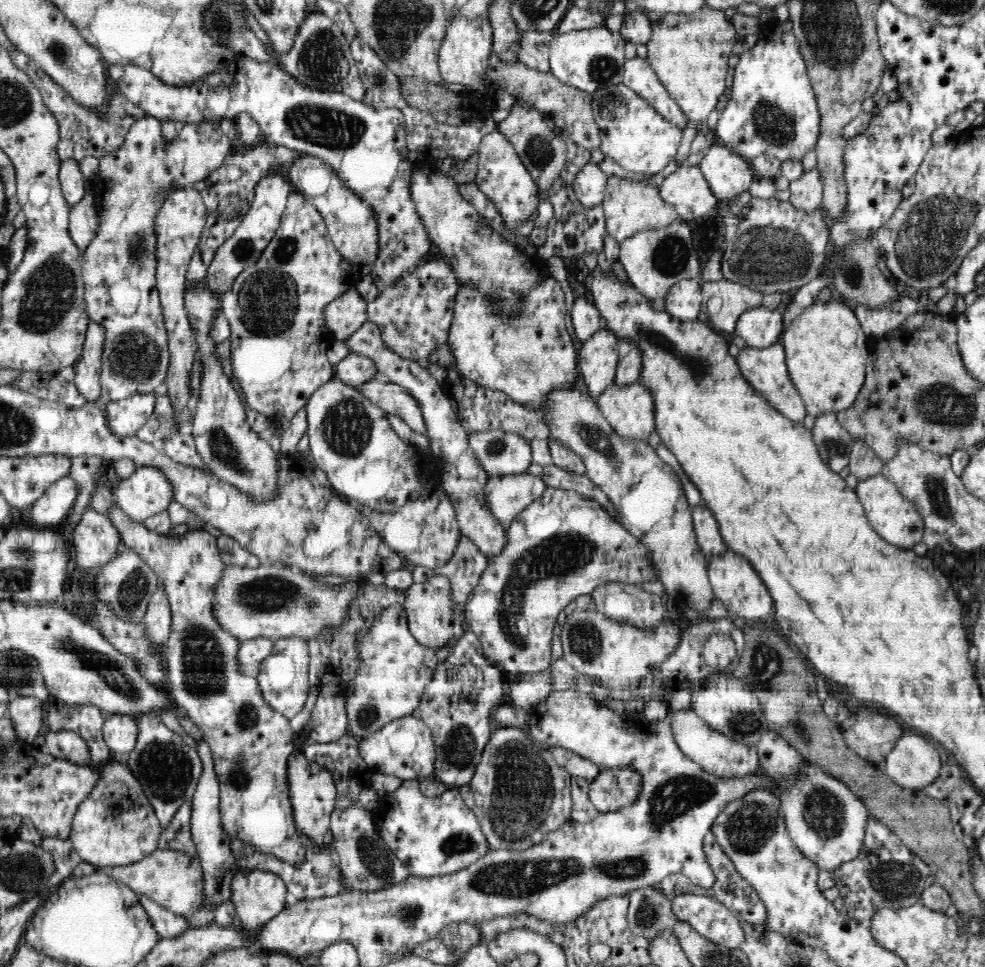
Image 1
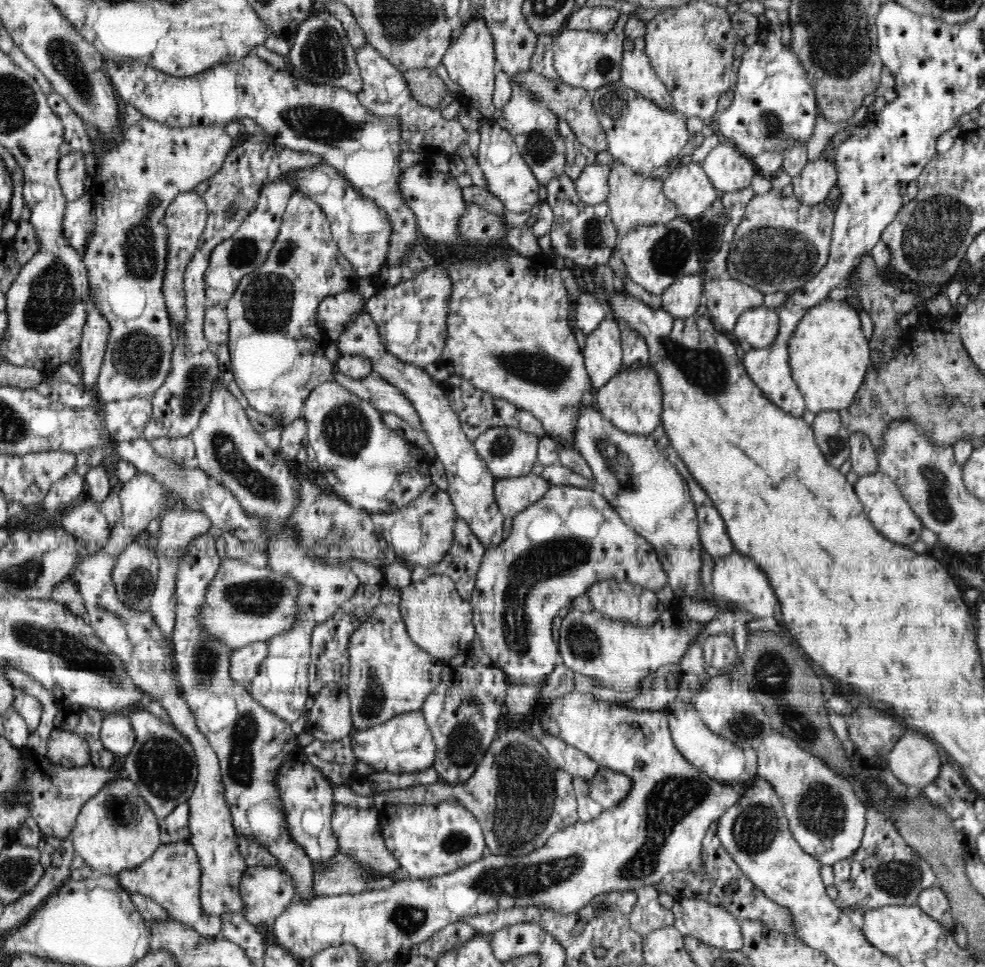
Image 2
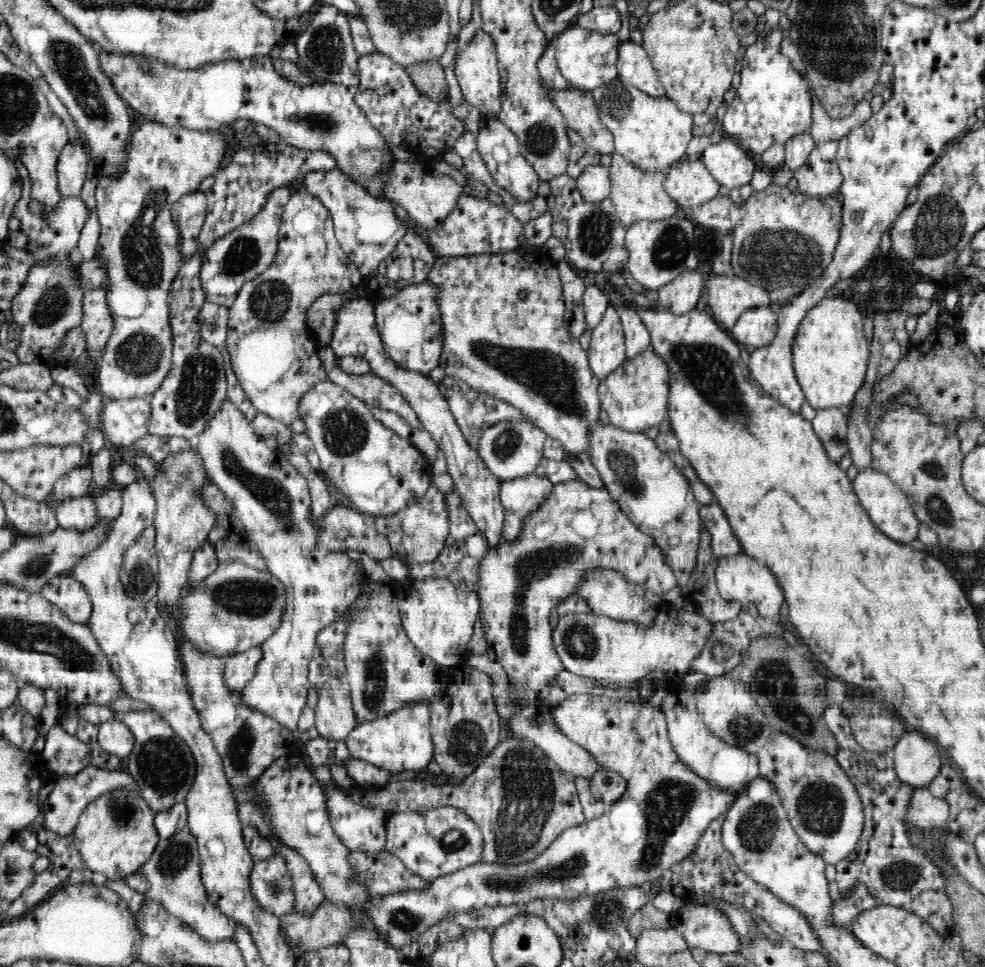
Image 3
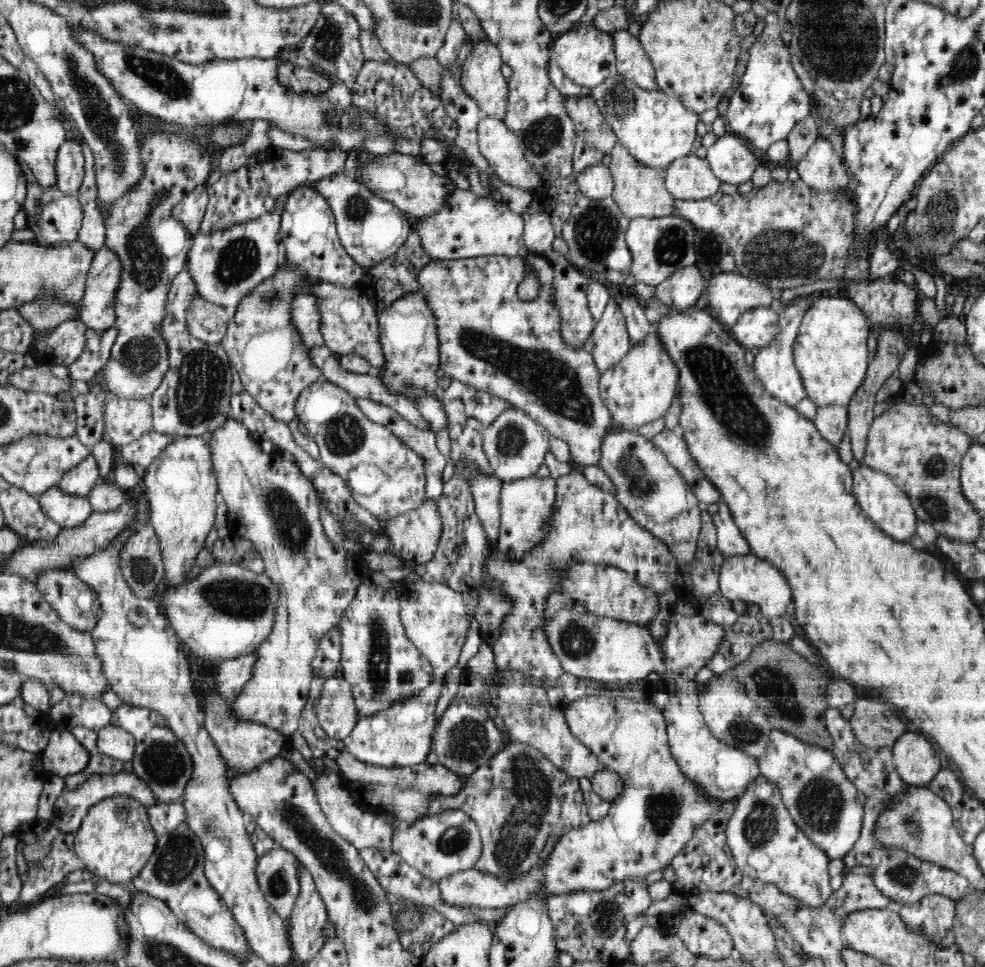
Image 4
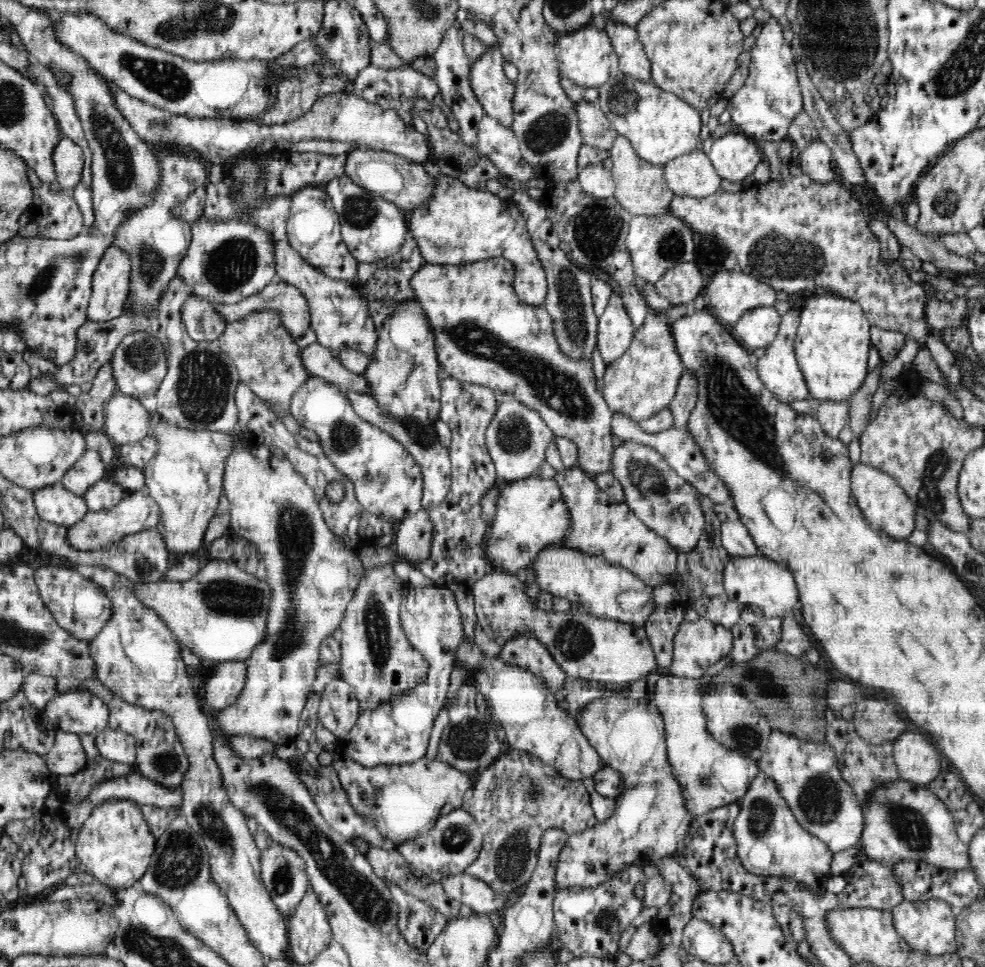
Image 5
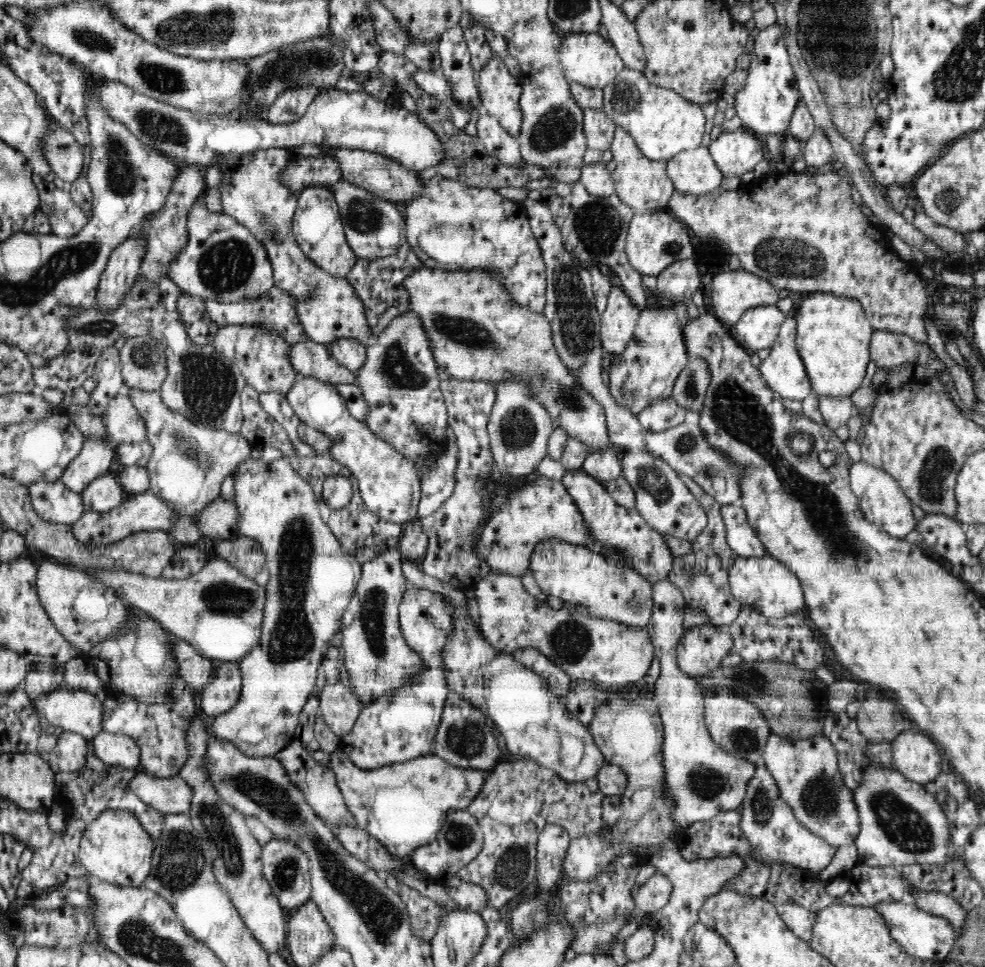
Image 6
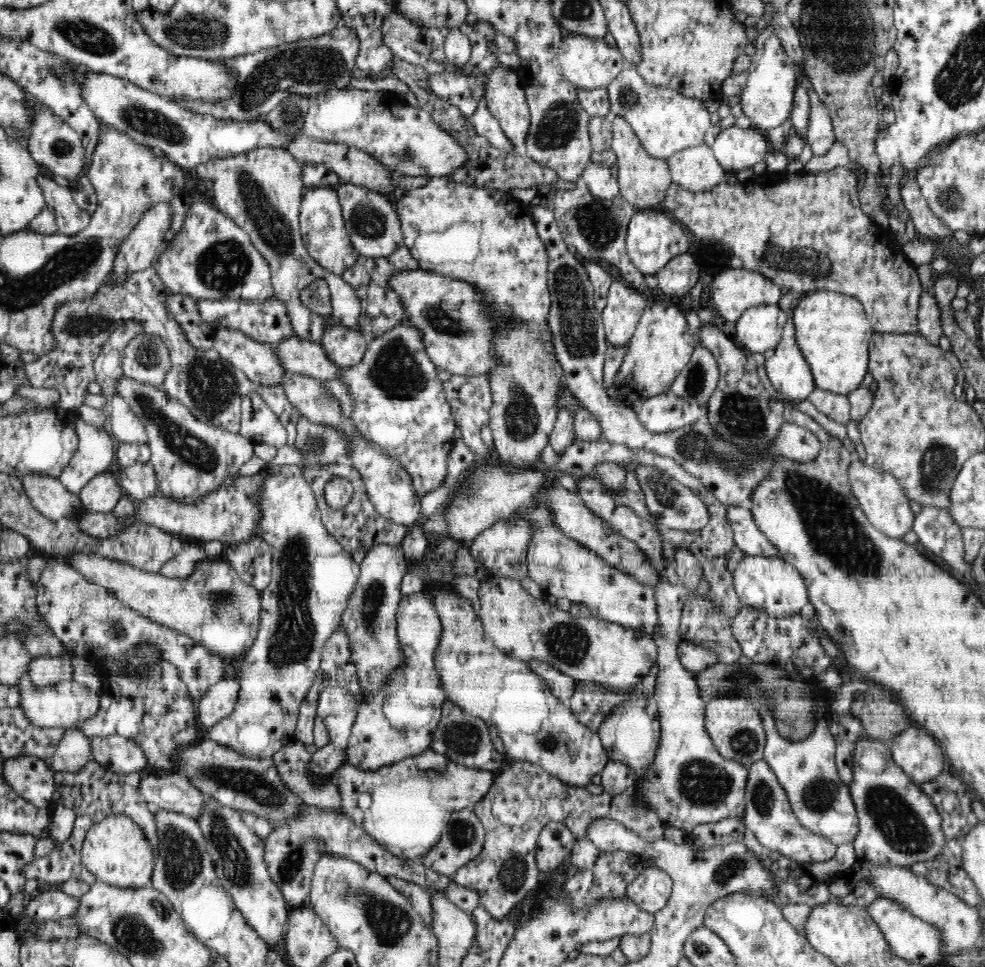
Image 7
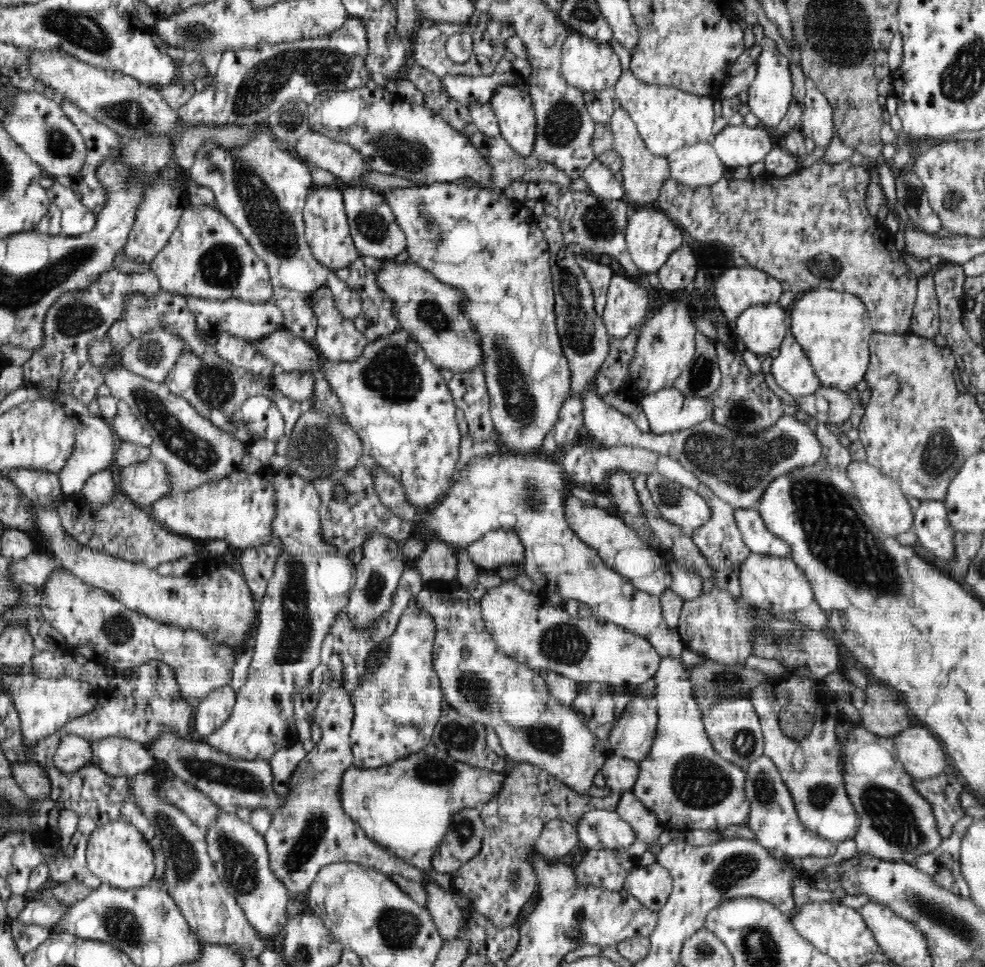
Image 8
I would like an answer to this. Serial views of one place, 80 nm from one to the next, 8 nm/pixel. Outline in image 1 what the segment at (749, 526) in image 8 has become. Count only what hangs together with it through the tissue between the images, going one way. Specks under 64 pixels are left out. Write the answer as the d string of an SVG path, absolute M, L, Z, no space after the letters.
M703 505L692 508L692 518L696 539L706 557L713 557L728 551L724 538L720 535L715 515Z

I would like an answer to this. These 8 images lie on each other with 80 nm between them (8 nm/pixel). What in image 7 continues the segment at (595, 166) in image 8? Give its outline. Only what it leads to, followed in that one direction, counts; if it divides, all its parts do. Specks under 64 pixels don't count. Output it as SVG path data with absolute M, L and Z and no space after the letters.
M590 161L579 182L584 183L590 192L601 199L612 199L620 194L617 178L610 173L610 164Z

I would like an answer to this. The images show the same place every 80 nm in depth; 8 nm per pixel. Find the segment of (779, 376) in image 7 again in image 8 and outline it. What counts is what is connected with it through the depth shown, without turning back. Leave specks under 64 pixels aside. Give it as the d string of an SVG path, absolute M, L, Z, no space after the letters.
M791 330L787 331L779 350L770 370L778 386L794 398L815 394L821 388L819 378L803 348L793 338Z

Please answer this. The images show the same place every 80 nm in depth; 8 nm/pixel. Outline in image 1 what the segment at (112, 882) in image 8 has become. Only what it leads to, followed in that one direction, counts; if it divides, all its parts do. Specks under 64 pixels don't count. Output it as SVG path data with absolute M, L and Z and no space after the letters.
M124 756L111 760L99 768L103 778L90 796L79 806L72 821L69 839L84 862L97 869L114 869L135 864L158 850L163 828L155 811L145 797L137 779L129 771Z

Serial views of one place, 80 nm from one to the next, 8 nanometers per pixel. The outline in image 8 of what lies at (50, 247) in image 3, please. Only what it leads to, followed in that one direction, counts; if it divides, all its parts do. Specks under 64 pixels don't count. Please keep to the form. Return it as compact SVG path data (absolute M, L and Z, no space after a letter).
M47 175L41 177L41 185L45 188L52 206L61 210L62 234L77 237L95 227L96 213L86 208L70 187L63 186Z

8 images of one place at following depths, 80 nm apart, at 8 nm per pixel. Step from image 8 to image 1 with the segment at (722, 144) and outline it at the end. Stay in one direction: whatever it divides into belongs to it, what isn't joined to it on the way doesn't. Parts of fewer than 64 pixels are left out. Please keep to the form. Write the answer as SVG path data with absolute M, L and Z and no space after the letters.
M719 143L712 144L699 167L719 202L748 191L756 177L749 160Z

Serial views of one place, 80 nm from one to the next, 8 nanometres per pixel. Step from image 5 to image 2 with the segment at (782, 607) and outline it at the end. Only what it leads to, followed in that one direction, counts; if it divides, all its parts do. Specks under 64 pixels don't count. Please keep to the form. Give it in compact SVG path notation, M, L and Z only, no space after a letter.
M736 550L723 557L713 557L713 561L715 563L712 571L712 586L713 593L718 599L738 612L747 612L757 618L774 616L778 608L778 599L767 575L756 562Z

